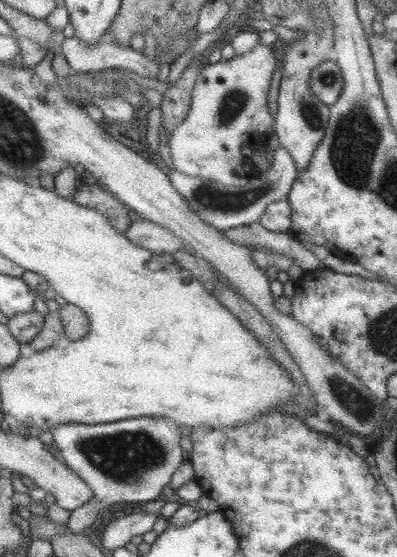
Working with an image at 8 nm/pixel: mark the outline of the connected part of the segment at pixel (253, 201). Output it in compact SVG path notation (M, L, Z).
M279 146L273 151L273 157L269 162L269 169L263 176L257 175L248 184L238 187L220 185L219 183L188 177L168 169L169 182L181 198L186 201L187 206L193 213L210 227L219 231L227 231L230 228L259 222L261 215L270 203L278 199L285 200L289 194L291 185L296 181L298 172L289 153Z

